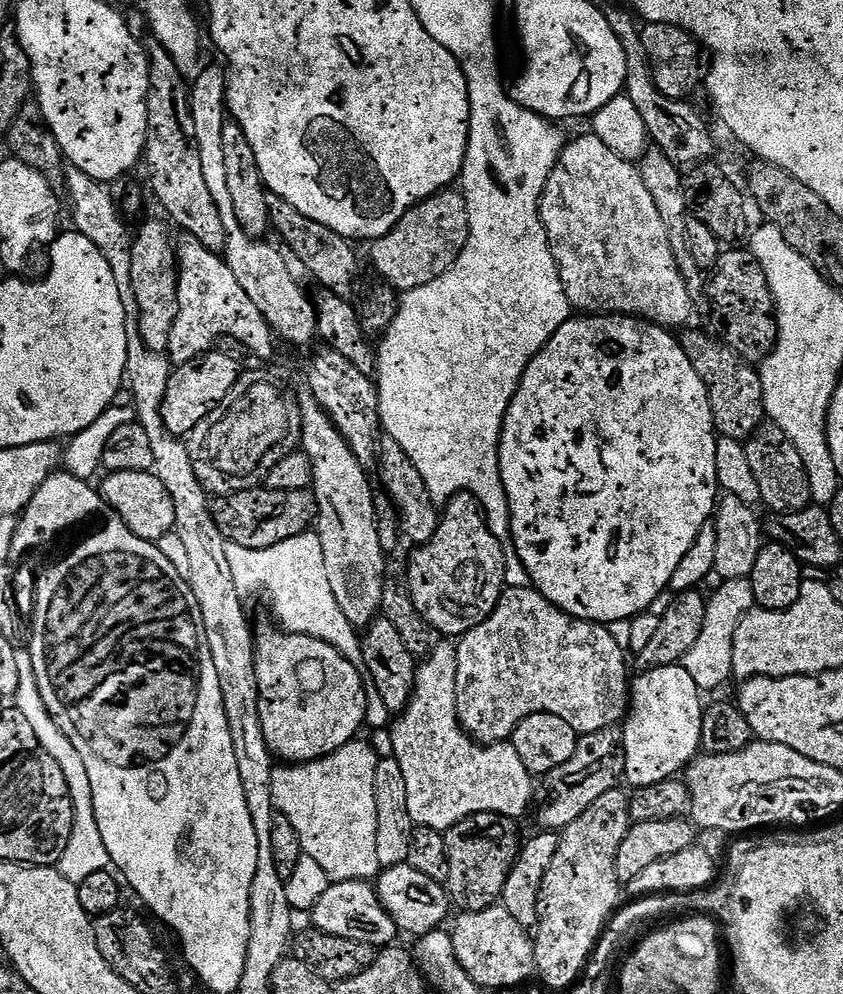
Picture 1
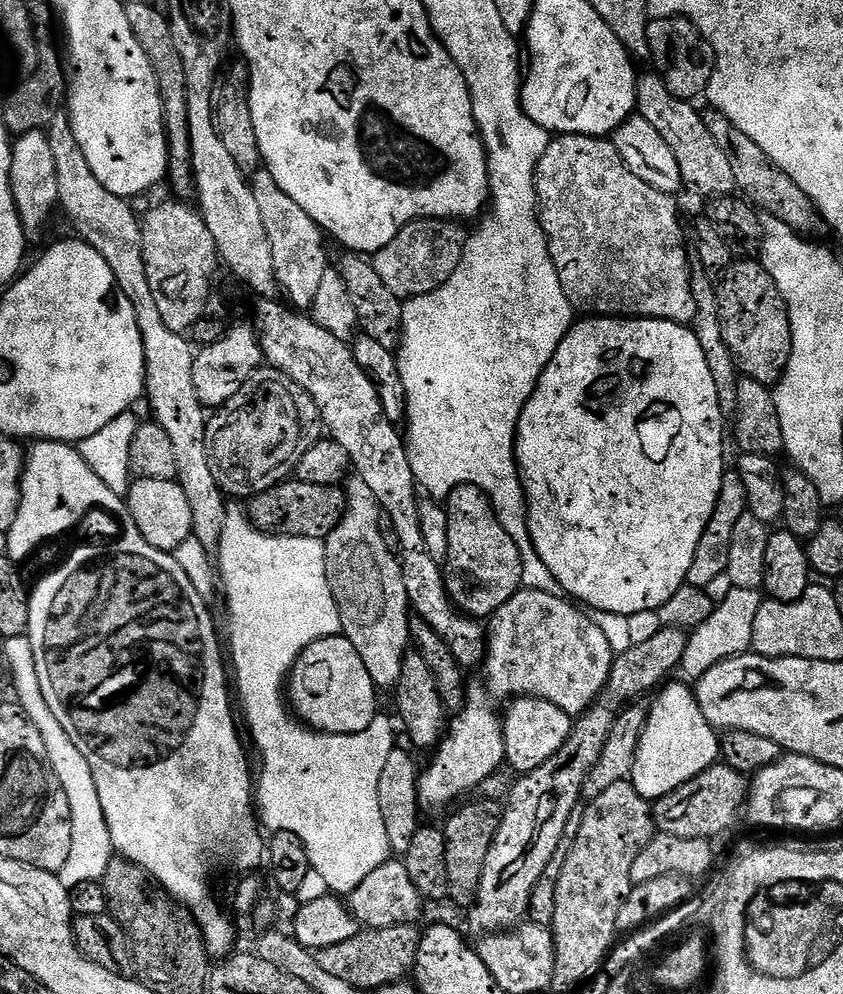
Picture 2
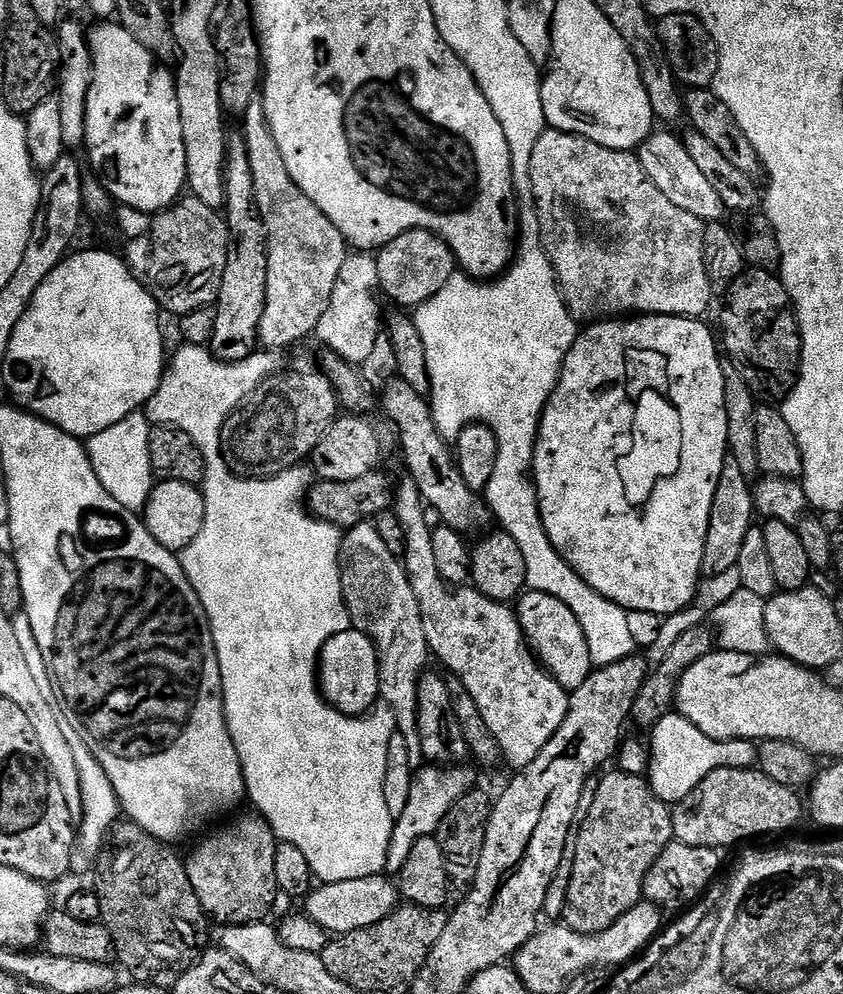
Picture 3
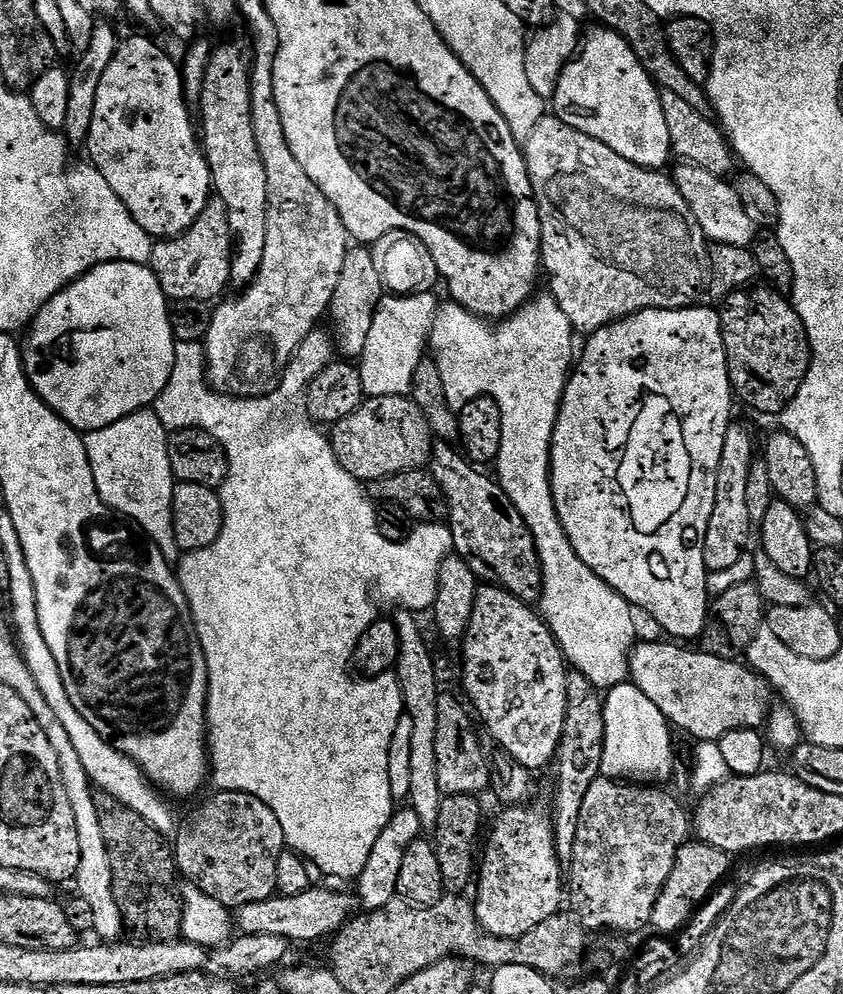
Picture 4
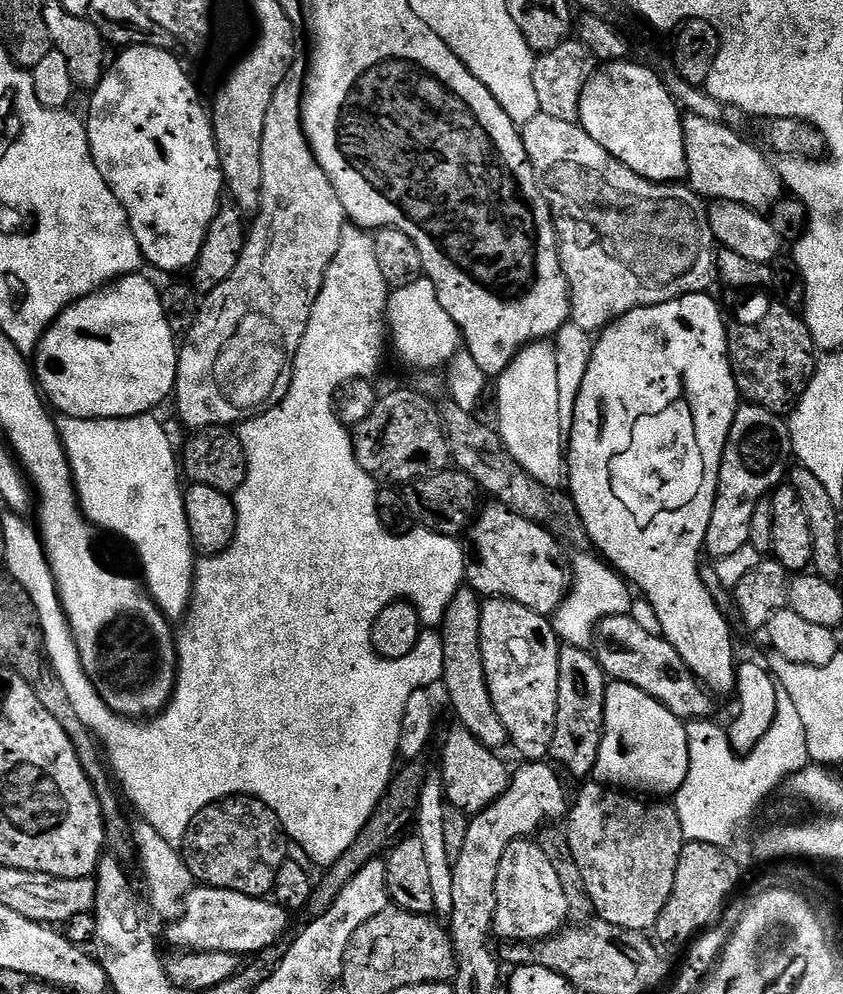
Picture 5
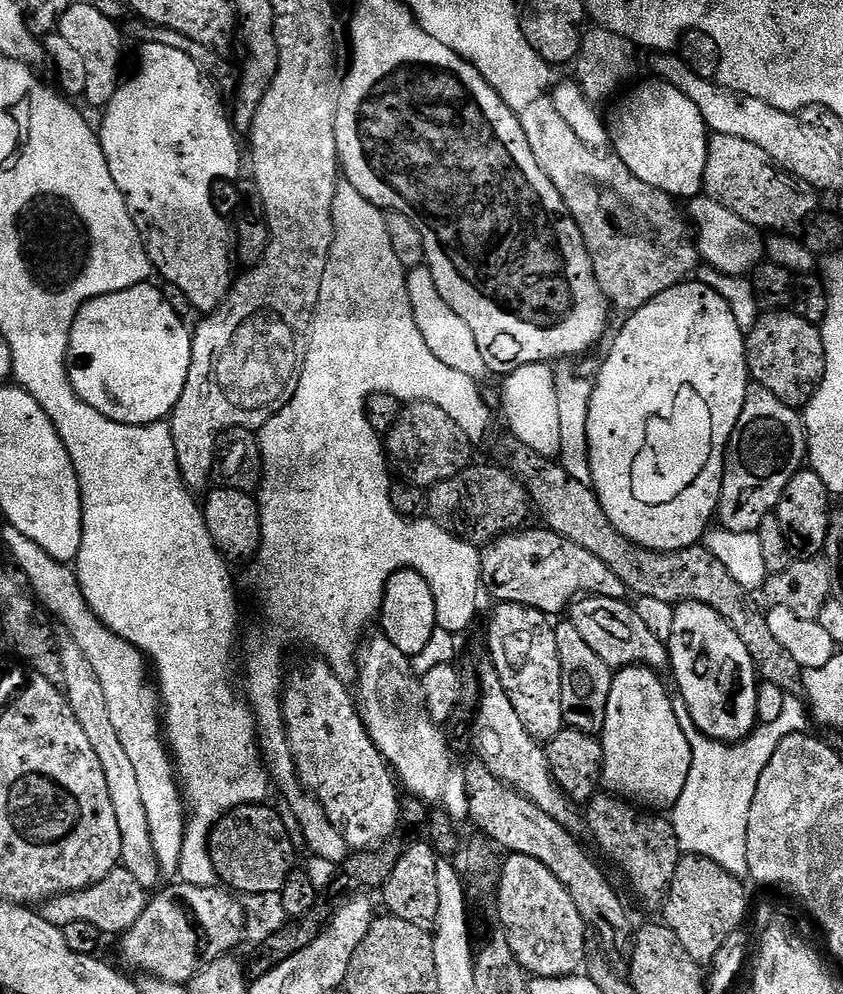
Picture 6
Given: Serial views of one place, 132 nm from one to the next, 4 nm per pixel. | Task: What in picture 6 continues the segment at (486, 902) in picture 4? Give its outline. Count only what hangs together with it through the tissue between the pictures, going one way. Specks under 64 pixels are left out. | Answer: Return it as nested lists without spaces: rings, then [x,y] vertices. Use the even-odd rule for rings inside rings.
[[[509,855],[504,860],[495,899],[500,900],[499,927],[510,942],[510,950],[514,950],[518,962],[533,977],[575,976],[585,967],[589,933],[582,914],[566,886],[542,862]]]

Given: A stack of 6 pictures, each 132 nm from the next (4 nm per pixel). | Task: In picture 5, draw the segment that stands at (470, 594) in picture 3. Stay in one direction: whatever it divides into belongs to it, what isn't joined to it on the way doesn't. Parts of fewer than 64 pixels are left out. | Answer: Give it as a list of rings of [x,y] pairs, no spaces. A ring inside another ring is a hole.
[[[488,598],[483,601],[482,610],[482,662],[486,666],[486,680],[490,696],[494,698],[494,708],[498,710],[498,718],[502,718],[502,726],[506,726],[508,739],[511,747],[516,747],[524,755],[523,759],[528,762],[540,762],[549,755],[551,750],[551,740],[554,738],[556,711],[558,710],[559,696],[559,654],[562,641],[556,634],[553,621],[549,617],[538,614],[526,606],[522,606],[513,600],[502,600],[499,598]]]

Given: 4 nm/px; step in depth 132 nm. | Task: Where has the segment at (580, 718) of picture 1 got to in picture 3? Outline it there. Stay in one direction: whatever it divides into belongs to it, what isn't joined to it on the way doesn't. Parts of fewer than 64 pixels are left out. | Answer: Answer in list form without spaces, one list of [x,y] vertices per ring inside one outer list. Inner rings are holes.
[[[528,590],[515,601],[514,611],[529,648],[535,652],[536,659],[545,670],[563,688],[571,690],[582,686],[582,682],[586,682],[588,675],[593,672],[594,665],[590,658],[590,646],[586,646],[586,634],[582,634],[582,626],[578,626],[574,610],[570,610],[566,602],[550,598],[550,594]],[[424,766],[413,775],[406,810],[402,810],[402,814],[395,817],[390,834],[390,846],[386,854],[386,869],[389,873],[399,874],[418,838],[435,836],[436,831],[440,829],[442,818],[446,818],[446,814],[450,812],[450,806],[454,806],[458,798],[462,798],[467,792],[477,787],[476,772],[468,767]]]

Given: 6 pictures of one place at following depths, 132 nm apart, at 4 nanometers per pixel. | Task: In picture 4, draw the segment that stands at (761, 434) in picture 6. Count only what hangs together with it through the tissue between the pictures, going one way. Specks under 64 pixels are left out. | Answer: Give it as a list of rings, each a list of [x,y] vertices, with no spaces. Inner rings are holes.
[[[733,422],[728,426],[726,442],[722,446],[722,462],[718,462],[718,482],[714,494],[714,514],[710,514],[710,526],[706,530],[704,543],[704,561],[709,573],[727,570],[749,551],[748,543],[754,540],[754,525],[750,518],[750,509],[746,506],[746,485],[750,482],[750,466],[758,459],[756,436],[744,424]]]

